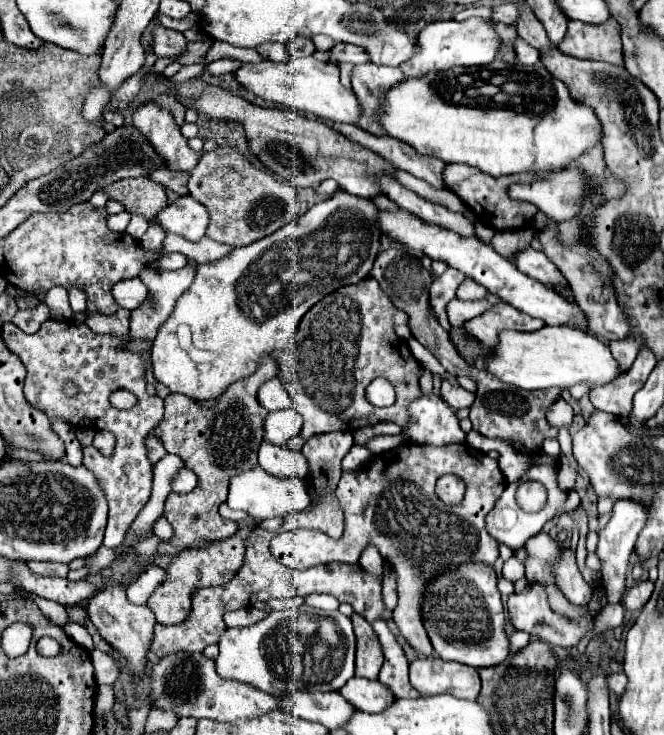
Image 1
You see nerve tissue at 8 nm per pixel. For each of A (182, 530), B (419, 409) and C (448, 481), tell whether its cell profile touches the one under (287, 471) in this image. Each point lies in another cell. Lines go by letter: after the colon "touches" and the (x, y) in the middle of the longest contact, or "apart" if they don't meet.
A: touches (257, 453)
B: apart
C: apart

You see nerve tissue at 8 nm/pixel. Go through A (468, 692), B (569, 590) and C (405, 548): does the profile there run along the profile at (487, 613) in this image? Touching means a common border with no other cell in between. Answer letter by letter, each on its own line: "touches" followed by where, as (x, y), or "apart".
A: touches (456, 661)
B: apart
C: touches (426, 594)

